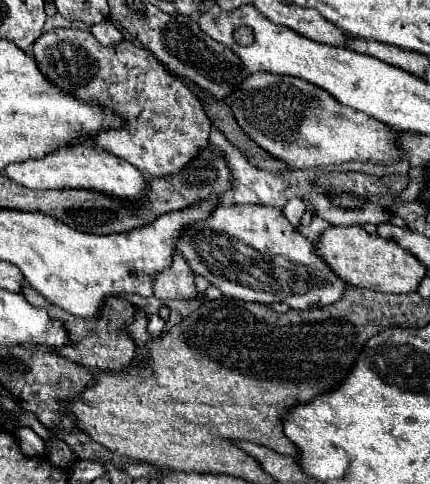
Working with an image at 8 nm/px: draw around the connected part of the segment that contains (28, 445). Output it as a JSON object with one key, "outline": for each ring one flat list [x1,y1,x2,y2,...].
{"outline":[[22,426,16,430,16,438,20,442,20,448,26,456,42,456,46,442,28,426]]}

